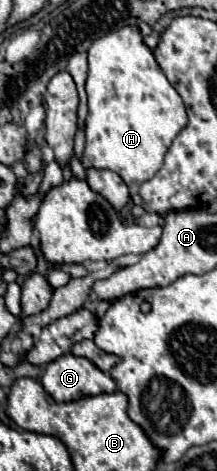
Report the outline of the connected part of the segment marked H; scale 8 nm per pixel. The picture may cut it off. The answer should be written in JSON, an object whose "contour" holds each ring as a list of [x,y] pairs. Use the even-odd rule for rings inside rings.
{"contour":[[[137,25],[123,27],[115,33],[95,39],[87,51],[89,55],[89,75],[87,75],[87,99],[89,113],[85,119],[85,169],[109,169],[117,173],[129,187],[151,179],[167,153],[175,135],[185,127],[187,113],[179,93],[167,81],[163,69],[155,61],[153,51],[143,43],[143,35]]]}

